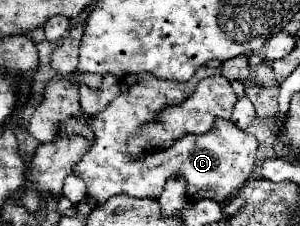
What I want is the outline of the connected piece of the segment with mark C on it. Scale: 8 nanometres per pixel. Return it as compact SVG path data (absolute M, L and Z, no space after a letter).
M201 67L195 71L195 75L185 81L185 83L177 83L177 81L167 81L167 79L157 79L155 75L149 75L149 73L141 73L139 77L137 75L127 75L123 79L125 83L125 89L119 97L115 97L107 109L97 115L97 117L91 117L89 123L93 125L93 131L95 131L95 145L91 147L91 151L86 153L81 161L75 166L75 173L85 181L87 185L87 195L97 199L97 203L105 203L109 197L113 195L119 195L119 193L125 193L125 195L131 195L131 197L151 197L151 199L157 199L163 191L163 185L169 177L173 175L183 175L187 179L187 193L191 199L213 199L217 203L225 201L227 197L233 195L233 191L241 189L243 183L249 179L251 171L255 169L255 161L257 161L257 139L255 135L251 133L245 133L241 131L239 127L235 127L231 121L223 121L219 119L215 123L215 127L205 133L205 135L185 135L181 137L179 141L175 141L175 145L167 151L153 151L149 155L143 155L141 159L131 159L127 153L125 153L125 147L127 147L127 137L131 137L135 131L139 131L143 127L143 123L149 123L157 117L157 113L169 105L179 105L181 99L185 101L185 97L191 93L191 89L197 87L197 83L205 77L213 77L213 75L219 75L219 69L211 69L211 67Z

